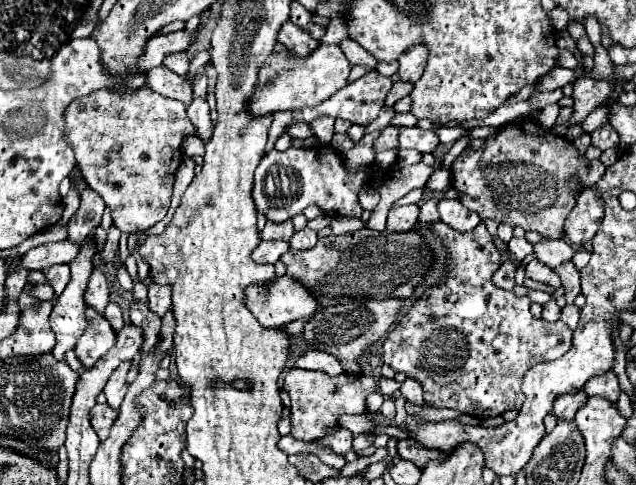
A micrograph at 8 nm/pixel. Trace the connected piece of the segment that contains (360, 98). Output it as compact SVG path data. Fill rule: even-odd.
M370 70L366 76L362 76L360 80L356 82L350 82L346 84L342 90L338 90L330 100L314 106L314 108L300 108L298 112L276 112L274 114L274 122L270 126L270 132L268 132L268 144L266 144L266 152L270 152L274 148L274 142L276 138L284 132L286 126L294 124L294 122L312 122L314 118L318 116L332 116L332 118L344 118L344 120L350 120L352 124L370 124L372 120L378 118L378 112L382 110L384 106L384 100L386 100L386 94L390 92L392 88L392 80L388 76L382 76L380 72L376 70Z

